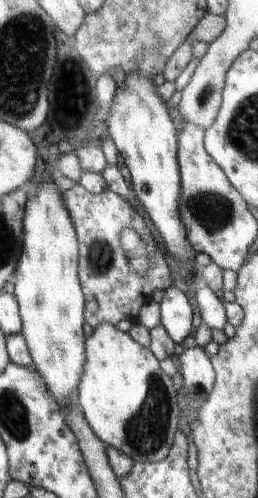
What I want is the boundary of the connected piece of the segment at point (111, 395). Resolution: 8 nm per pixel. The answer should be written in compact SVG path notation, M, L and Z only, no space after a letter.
M103 322L98 327L93 329L93 332L88 336L87 348L87 364L85 364L85 370L83 370L83 378L79 384L79 390L77 390L78 403L80 404L80 410L87 421L87 424L91 427L91 430L99 437L101 442L104 442L107 447L113 447L123 452L123 454L129 455L134 462L152 463L163 460L167 457L175 440L175 434L177 434L177 418L179 418L179 407L177 406L177 390L171 382L171 377L167 376L167 373L163 374L161 368L159 368L159 359L149 350L148 347L141 346L129 333L119 331L113 323Z

